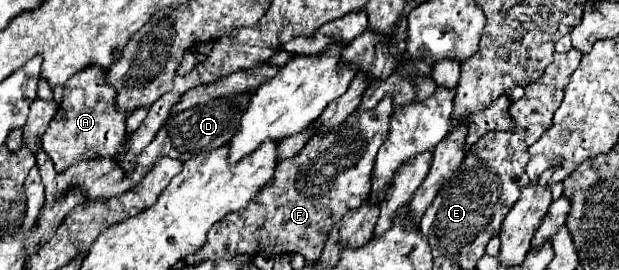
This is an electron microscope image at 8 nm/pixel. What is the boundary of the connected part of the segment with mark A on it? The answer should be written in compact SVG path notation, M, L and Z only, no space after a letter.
M97 65L77 73L65 83L63 103L51 121L47 133L41 137L43 151L53 159L57 173L65 173L77 161L91 161L97 157L119 157L127 141L125 113L115 111L113 89L105 83L105 71Z

